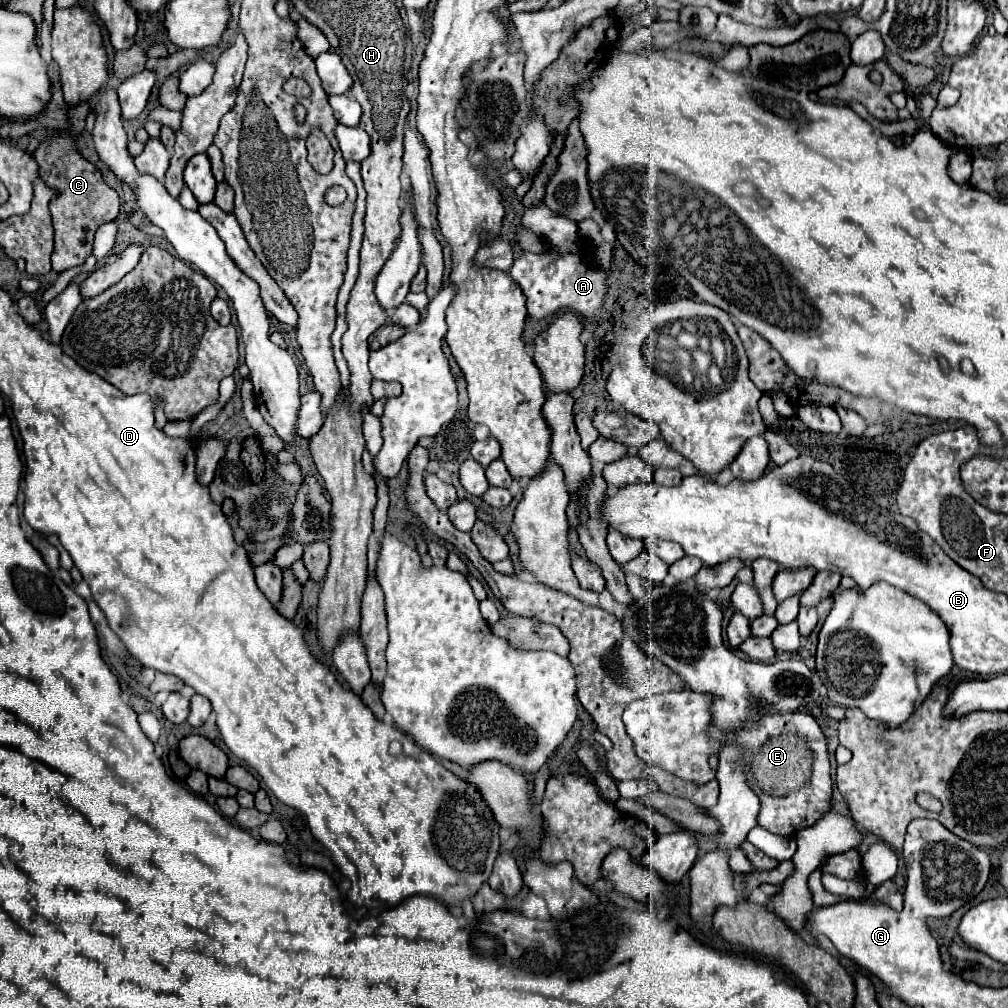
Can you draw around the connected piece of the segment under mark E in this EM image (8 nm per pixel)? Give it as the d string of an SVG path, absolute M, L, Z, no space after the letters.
M802 712L764 714L756 726L748 726L748 730L740 734L740 740L744 744L744 764L750 764L748 784L762 804L758 816L762 828L772 834L794 836L830 810L832 780L828 748L826 738L812 716Z

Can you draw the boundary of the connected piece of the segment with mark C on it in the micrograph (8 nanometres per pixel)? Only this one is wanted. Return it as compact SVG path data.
M88 102L80 106L72 106L68 112L68 128L62 130L54 138L42 140L38 150L34 150L34 158L40 164L40 178L44 184L58 192L58 196L50 202L50 214L54 224L54 252L52 252L52 270L64 272L72 266L80 266L92 254L94 232L106 224L116 220L120 202L114 188L110 188L100 170L90 164L78 150L76 138L84 132L84 120L88 116Z

